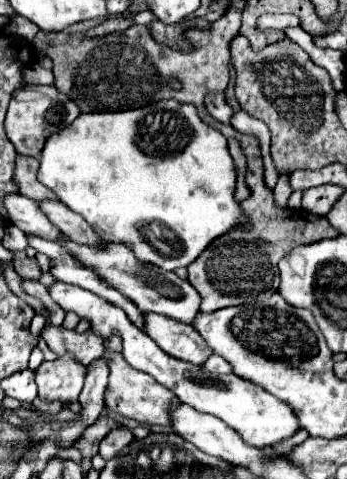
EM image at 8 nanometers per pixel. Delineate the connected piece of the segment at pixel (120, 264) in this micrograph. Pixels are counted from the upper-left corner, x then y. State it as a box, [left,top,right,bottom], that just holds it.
[61,239,201,325]

